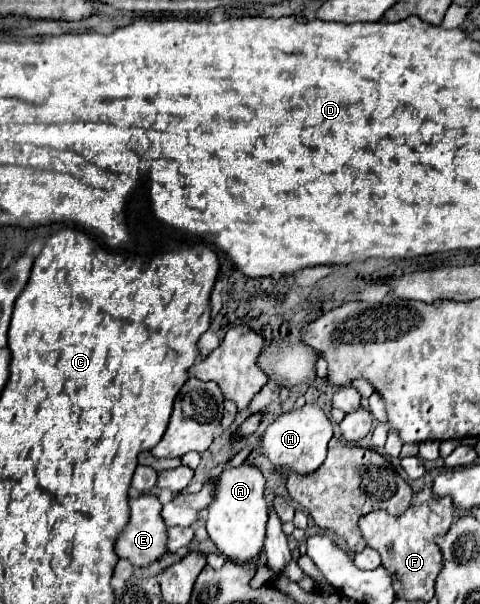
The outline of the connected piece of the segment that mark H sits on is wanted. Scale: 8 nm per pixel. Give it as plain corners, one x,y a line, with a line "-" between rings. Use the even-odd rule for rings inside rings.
304,404
302,408
294,408
290,412
280,414
266,428
262,444
266,450
266,458
274,466
280,466
284,476
288,476
290,472
298,472
300,476
306,476
318,470
318,466
324,462
326,448
332,436
334,436
334,426
324,414
324,410
318,404

